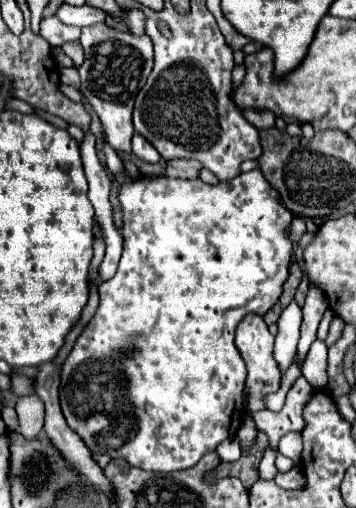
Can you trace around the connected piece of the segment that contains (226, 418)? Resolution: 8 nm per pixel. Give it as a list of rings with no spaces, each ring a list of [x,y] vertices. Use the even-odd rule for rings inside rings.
[[[260,170],[238,174],[234,180],[218,182],[216,186],[204,184],[202,180],[180,180],[180,178],[134,180],[132,184],[124,184],[124,188],[118,194],[118,200],[124,212],[124,230],[122,230],[124,252],[122,252],[116,276],[98,286],[100,306],[94,318],[90,320],[90,324],[86,326],[86,330],[78,336],[70,356],[64,360],[62,384],[60,384],[62,412],[64,412],[68,426],[74,432],[78,432],[78,436],[84,440],[84,444],[90,450],[104,452],[110,458],[124,458],[128,464],[138,466],[142,470],[152,470],[152,472],[186,470],[186,468],[196,466],[198,460],[206,452],[216,450],[220,442],[234,436],[242,424],[242,418],[246,414],[246,406],[244,406],[246,366],[244,366],[244,360],[238,348],[234,346],[234,330],[246,314],[254,312],[254,314],[264,316],[280,298],[282,286],[288,280],[288,266],[290,266],[290,256],[292,256],[292,246],[294,246],[288,234],[294,216],[282,206],[276,188],[272,188],[268,180],[264,180]],[[102,352],[112,352],[110,362],[100,362],[100,360],[90,358],[90,354],[102,354]]]

